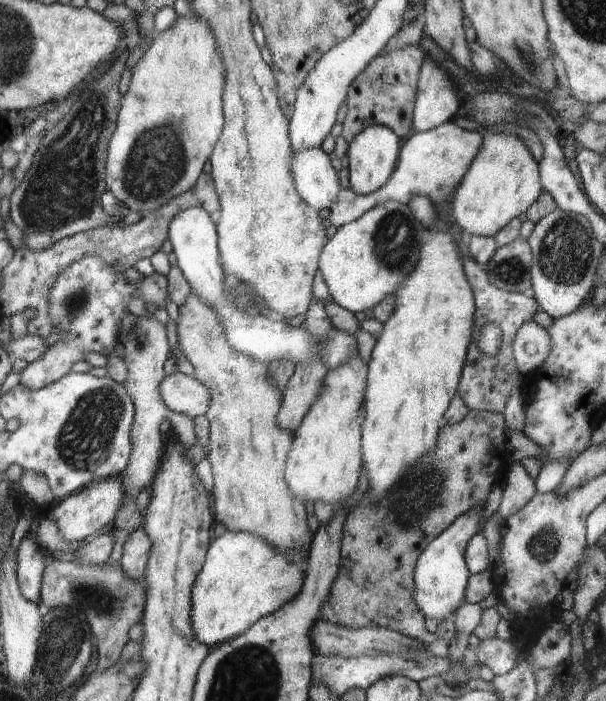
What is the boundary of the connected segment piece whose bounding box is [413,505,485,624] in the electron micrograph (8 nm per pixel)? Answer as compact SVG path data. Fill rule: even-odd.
M484 505L475 507L471 512L456 518L437 538L428 544L418 558L413 590L415 606L425 619L436 620L438 624L454 619L454 615L465 604L468 571L465 562L465 551L468 542L480 529L480 519L485 510Z

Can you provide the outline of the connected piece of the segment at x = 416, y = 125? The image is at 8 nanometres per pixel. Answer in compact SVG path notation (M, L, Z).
M426 55L417 85L412 132L427 132L451 121L459 105L448 76Z

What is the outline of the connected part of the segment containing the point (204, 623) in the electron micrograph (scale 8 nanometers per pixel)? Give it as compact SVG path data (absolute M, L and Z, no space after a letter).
M226 531L220 538L213 538L205 562L191 591L191 628L197 642L208 650L245 634L258 619L269 616L295 598L303 588L307 552L278 553L260 538L247 533Z

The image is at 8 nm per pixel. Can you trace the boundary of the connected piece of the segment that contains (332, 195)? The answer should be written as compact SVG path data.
M323 148L293 150L292 173L296 191L315 212L330 211L341 192L339 176Z

